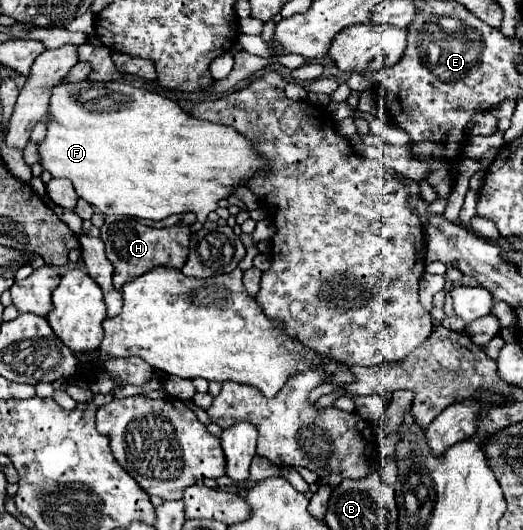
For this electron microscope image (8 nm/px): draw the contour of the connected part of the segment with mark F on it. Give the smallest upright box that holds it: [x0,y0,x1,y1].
[37,81,265,223]

